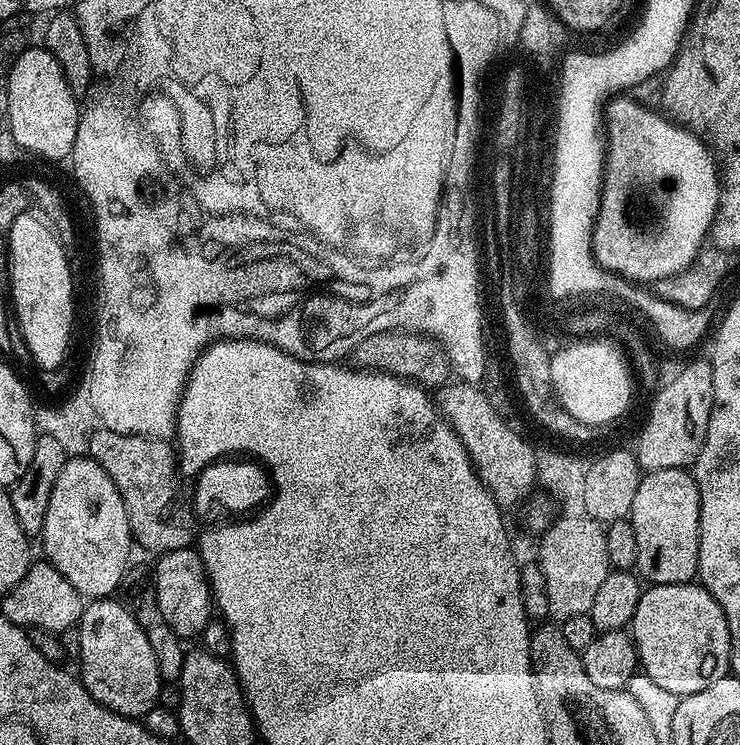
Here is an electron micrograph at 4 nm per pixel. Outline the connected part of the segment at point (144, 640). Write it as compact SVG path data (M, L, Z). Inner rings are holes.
M96 598L85 603L78 627L82 634L78 676L84 689L102 706L129 718L143 718L151 708L157 707L162 683L158 662L154 658L154 650L150 650L150 638L147 631L138 622L134 622L130 610L123 608L119 599Z

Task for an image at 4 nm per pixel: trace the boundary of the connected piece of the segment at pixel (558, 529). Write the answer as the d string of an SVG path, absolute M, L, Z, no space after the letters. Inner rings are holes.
M556 518L544 529L539 540L538 563L546 578L546 595L550 597L549 617L553 621L563 622L575 615L589 615L594 606L594 597L610 571L605 525L590 518L563 522Z

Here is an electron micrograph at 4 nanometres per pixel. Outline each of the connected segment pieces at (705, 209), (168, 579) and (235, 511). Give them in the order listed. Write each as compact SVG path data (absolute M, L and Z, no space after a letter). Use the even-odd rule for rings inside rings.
M621 94L604 105L603 123L602 131L606 137L604 177L608 180L608 192L600 190L600 209L592 231L592 253L596 261L615 276L652 286L692 259L700 236L712 217L716 195L720 193L722 180L718 175L718 161L711 147L696 133L659 111L644 108L628 94ZM632 192L648 192L648 200L652 200L648 224L632 224Z
M189 546L170 550L156 560L154 583L158 594L158 610L163 623L170 626L180 637L199 637L208 621L214 616L212 588L208 585L208 575L199 551Z
M217 458L206 465L195 477L194 483L196 483L195 515L199 519L201 516L204 520L216 520L212 522L241 521L245 519L246 514L255 513L274 491L269 473L259 463L248 458Z

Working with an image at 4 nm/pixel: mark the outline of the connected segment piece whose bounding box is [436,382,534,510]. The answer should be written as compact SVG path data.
M450 382L436 394L437 408L466 446L480 480L487 486L496 504L501 509L509 510L533 493L531 482L534 454L532 446L526 444L523 433L517 429L515 431L498 414L493 404L496 405L483 389L463 382Z

